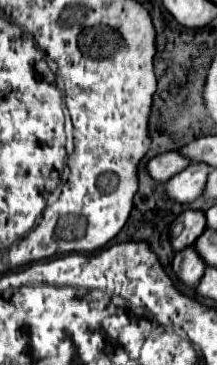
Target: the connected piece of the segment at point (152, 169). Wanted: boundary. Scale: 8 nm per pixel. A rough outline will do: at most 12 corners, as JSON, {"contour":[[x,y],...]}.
{"contour":[[180,150],[158,154],[148,162],[154,180],[166,182],[190,164]]}

